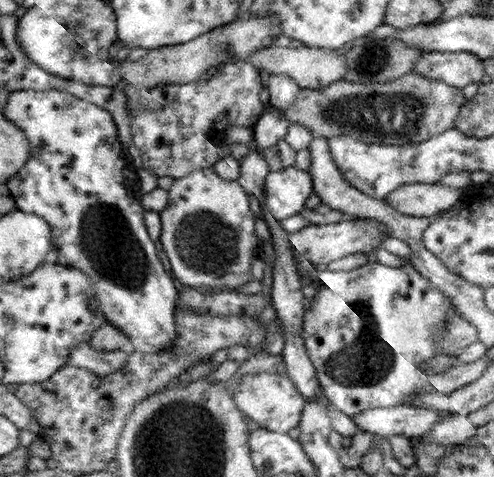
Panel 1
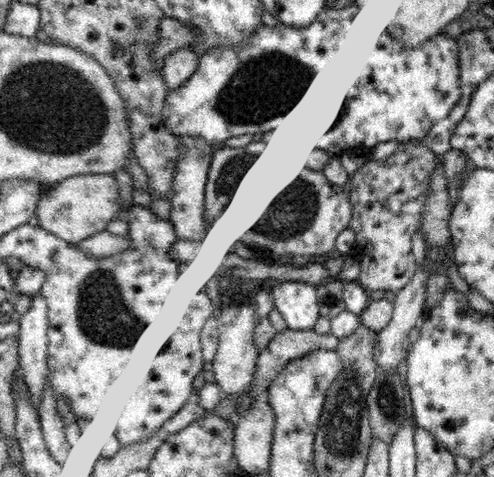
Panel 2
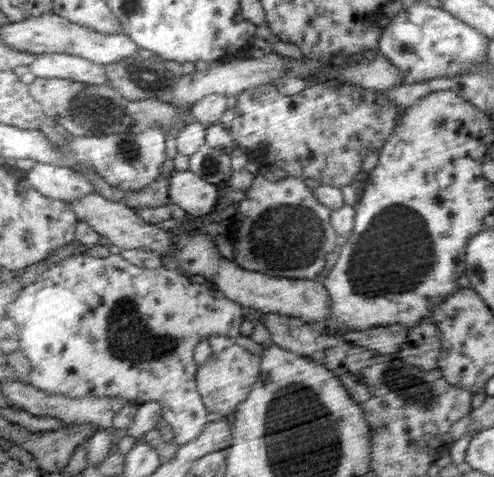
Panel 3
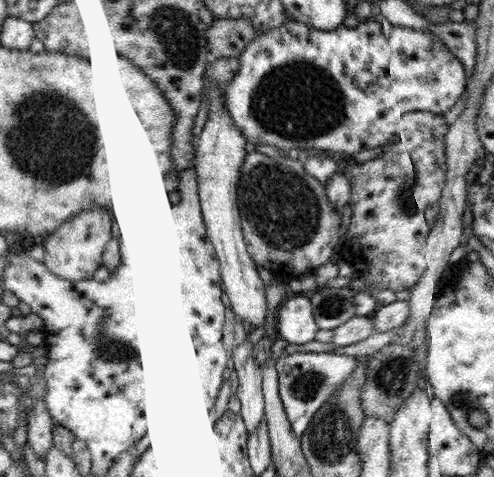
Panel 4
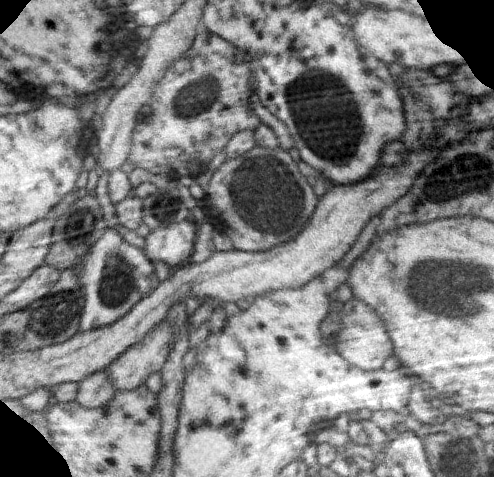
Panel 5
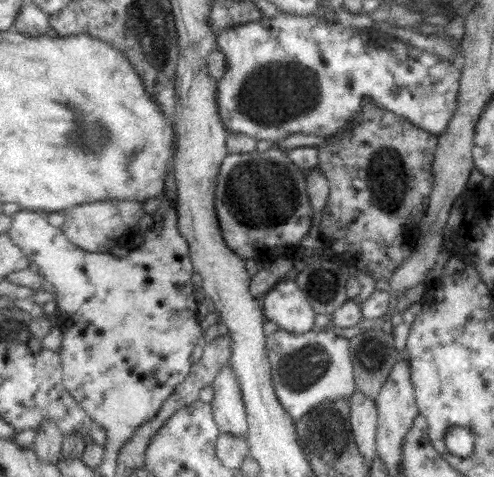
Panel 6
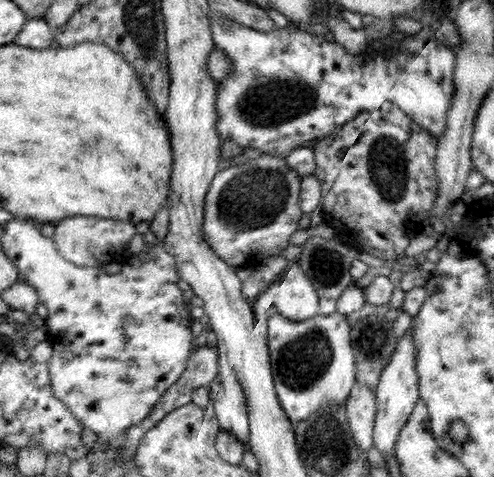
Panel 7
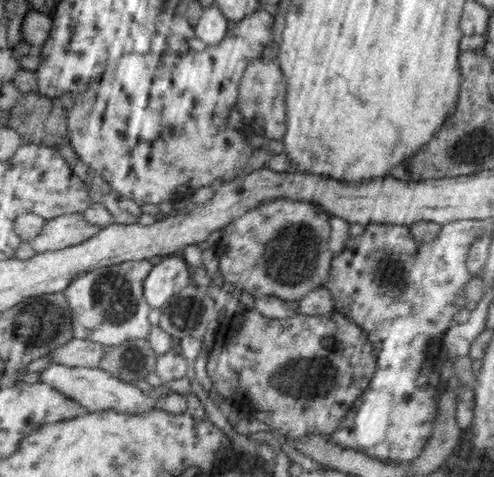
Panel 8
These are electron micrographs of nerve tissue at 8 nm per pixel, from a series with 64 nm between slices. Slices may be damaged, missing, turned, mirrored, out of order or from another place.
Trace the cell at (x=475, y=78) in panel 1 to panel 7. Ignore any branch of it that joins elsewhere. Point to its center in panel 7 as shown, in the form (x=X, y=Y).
(x=362, y=406)

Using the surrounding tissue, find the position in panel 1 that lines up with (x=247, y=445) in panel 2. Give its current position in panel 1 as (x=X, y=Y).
(x=436, y=202)

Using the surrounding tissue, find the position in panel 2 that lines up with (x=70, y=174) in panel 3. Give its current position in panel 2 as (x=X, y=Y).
(x=269, y=435)

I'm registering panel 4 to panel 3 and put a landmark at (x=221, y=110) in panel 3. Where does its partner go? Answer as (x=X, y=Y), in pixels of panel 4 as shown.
(x=391, y=305)

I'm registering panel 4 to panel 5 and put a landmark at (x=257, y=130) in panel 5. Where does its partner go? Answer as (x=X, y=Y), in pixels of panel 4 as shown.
(x=335, y=175)

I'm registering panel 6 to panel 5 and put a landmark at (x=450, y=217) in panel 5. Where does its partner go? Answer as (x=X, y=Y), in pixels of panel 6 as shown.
(x=130, y=70)

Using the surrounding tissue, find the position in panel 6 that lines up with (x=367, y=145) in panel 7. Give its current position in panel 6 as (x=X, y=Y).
(x=364, y=155)

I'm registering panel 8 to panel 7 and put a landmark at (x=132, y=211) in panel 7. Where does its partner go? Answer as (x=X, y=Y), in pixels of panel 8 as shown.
(x=299, y=136)

